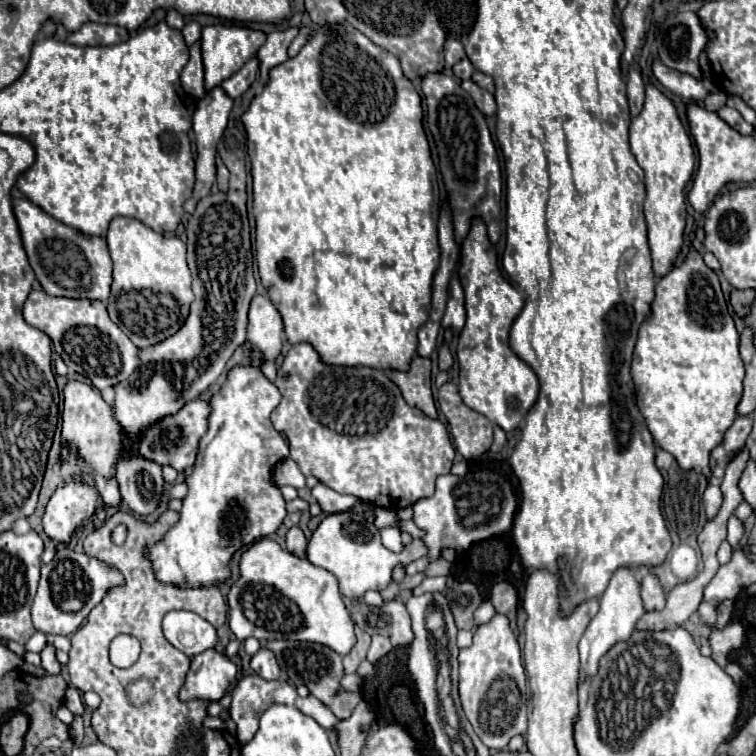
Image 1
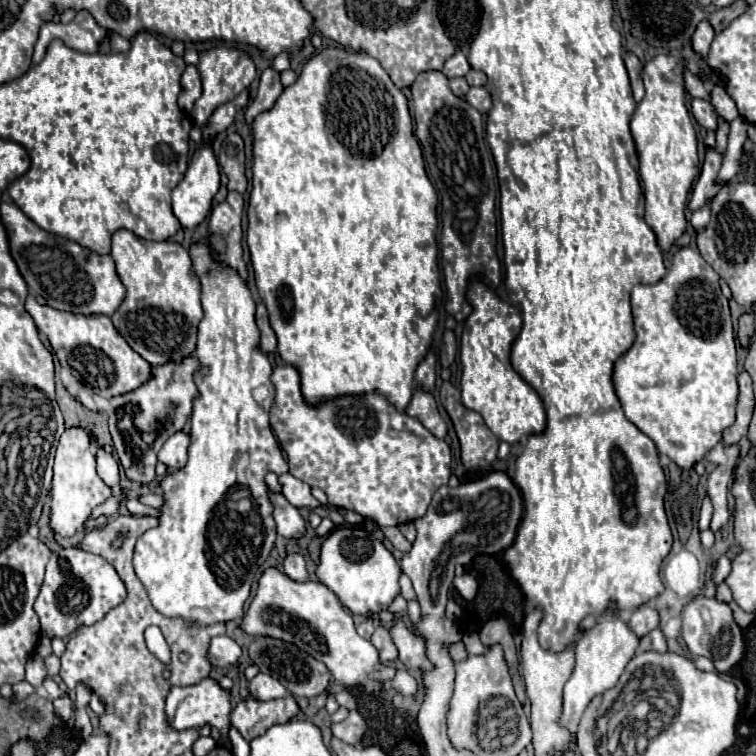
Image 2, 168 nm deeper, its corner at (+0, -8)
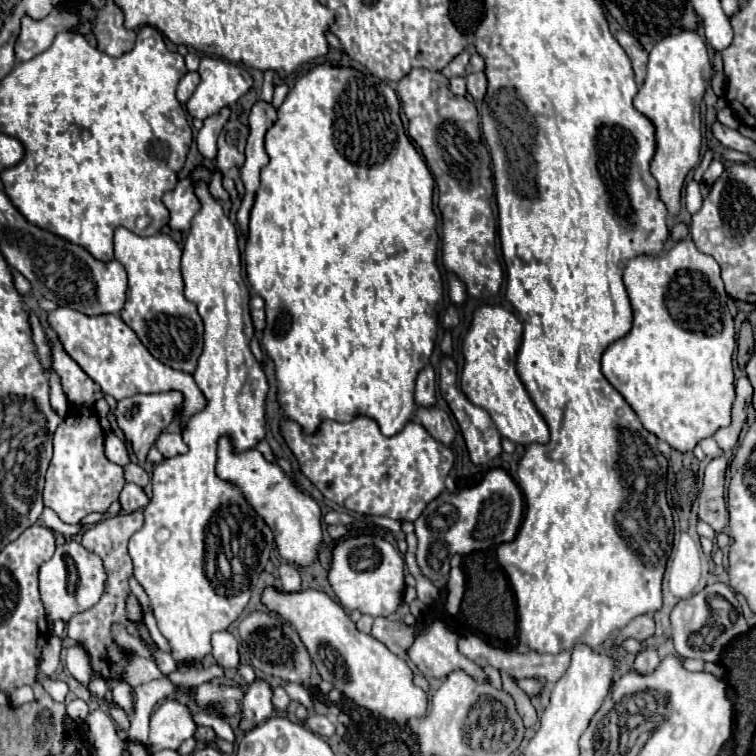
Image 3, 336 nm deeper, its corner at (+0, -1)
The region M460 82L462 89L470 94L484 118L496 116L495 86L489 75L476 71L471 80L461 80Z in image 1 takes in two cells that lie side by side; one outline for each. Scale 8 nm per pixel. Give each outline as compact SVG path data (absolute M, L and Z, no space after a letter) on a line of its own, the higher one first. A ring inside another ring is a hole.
M476 71L474 75L472 75L471 81L477 83L481 89L485 89L485 91L489 91L491 94L495 93L494 81L489 75L482 74L481 71Z
M461 80L460 82L462 89L470 94L470 97L474 100L474 104L482 112L484 118L496 116L497 105L494 94L481 89L474 81Z

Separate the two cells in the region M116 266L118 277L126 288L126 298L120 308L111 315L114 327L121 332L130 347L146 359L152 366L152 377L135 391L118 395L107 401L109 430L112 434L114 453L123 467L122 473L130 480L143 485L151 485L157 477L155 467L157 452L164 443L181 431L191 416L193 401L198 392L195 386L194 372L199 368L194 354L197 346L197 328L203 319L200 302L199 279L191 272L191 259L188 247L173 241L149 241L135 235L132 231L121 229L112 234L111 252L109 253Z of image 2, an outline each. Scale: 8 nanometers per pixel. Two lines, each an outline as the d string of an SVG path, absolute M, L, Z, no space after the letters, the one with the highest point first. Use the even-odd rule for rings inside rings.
M121 229L112 234L109 255L126 288L126 298L111 320L130 347L154 367L171 362L179 364L193 356L203 310L199 279L191 272L188 247L170 240L149 241Z
M191 356L181 363L166 363L152 366L152 377L135 391L118 395L107 401L109 430L112 434L114 453L123 467L122 473L130 480L143 485L151 485L157 477L155 467L157 452L164 443L181 431L191 416L193 401L198 392L195 386L194 372L199 368L198 359Z

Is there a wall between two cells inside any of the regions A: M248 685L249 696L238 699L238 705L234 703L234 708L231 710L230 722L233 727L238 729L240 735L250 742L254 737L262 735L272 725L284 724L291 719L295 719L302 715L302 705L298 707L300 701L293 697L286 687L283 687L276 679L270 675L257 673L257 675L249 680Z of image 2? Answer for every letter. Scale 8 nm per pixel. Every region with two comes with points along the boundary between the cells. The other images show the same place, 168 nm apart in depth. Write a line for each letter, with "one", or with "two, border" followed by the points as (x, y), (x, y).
A: two, border (290, 695), (265, 701), (259, 701), (249, 696)

